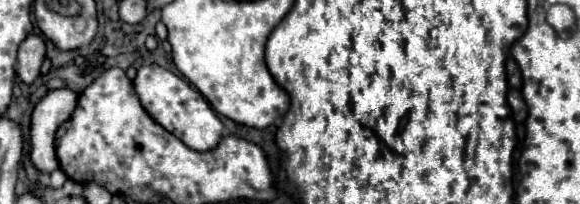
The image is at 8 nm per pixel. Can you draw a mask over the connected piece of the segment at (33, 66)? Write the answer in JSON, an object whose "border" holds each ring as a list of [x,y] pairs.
{"border":[[[31,33],[21,45],[17,53],[17,75],[23,83],[31,85],[39,77],[41,63],[45,59],[45,41]]]}

